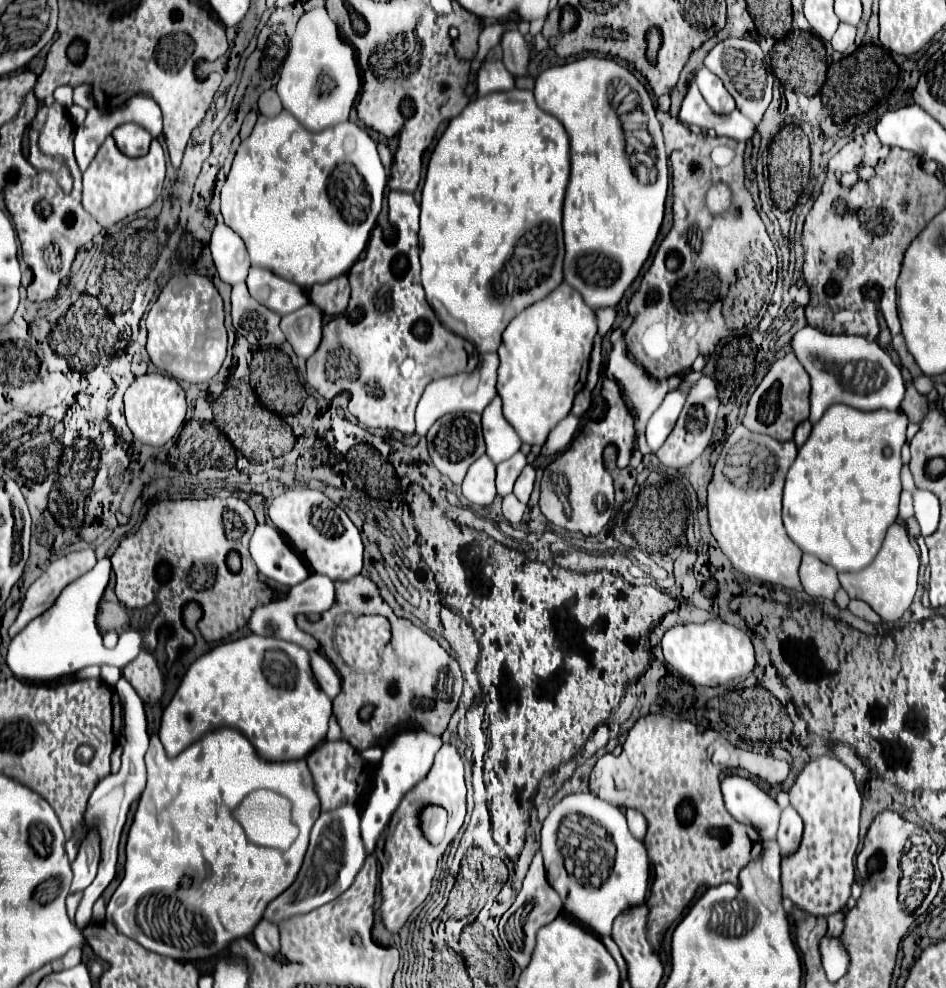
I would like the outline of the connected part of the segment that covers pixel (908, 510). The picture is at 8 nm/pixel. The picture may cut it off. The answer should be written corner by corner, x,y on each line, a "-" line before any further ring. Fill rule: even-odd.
903,490
901,492
901,504
899,504
899,516
903,520
911,518
913,516
913,494
909,490

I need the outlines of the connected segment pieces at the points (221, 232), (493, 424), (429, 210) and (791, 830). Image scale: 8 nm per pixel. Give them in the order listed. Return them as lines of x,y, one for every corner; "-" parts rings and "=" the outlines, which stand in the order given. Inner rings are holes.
217,222
211,236
211,254
219,278
227,284
245,282
249,272
249,256
245,250
243,240
229,228
225,222
=
495,396
493,402
483,410
483,436
487,444
487,456
495,464
511,458
521,446
521,440
515,434
513,426
501,414
499,396
=
507,90
507,92
491,92
487,96
479,96
471,100
465,110
453,118
439,138
427,166
425,186
422,189
420,202
420,229
421,243
421,280
427,294
429,306
435,310
441,324
473,342
477,352
497,352
501,344
501,334
507,324
529,304
545,298
551,290
555,290
563,282
563,259
565,247
562,229
562,209
565,198
565,188
569,180
569,138
563,124
543,112
537,104
533,92
529,90
=
789,806
781,814
781,824
777,832
777,842
781,848
781,856
791,856
799,844
801,844
801,834
803,834
803,822
799,814

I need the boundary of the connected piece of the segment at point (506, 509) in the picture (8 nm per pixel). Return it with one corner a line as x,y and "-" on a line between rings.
507,494
507,496
503,498
503,516
505,516
511,524
521,522
523,512
525,512
525,506
515,498
515,494

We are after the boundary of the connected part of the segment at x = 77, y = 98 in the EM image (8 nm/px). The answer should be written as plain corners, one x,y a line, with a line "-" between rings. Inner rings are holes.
81,84
73,90
73,104
81,106
85,110
95,108
95,100
91,98
91,84

